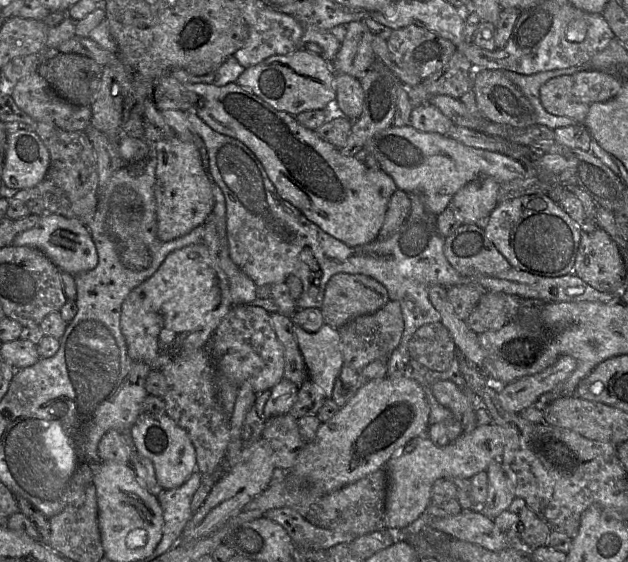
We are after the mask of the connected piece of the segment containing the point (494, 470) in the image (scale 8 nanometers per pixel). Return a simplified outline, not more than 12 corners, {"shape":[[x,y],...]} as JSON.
{"shape":[[501,459],[487,470],[488,495],[479,509],[494,519],[516,497]]}

